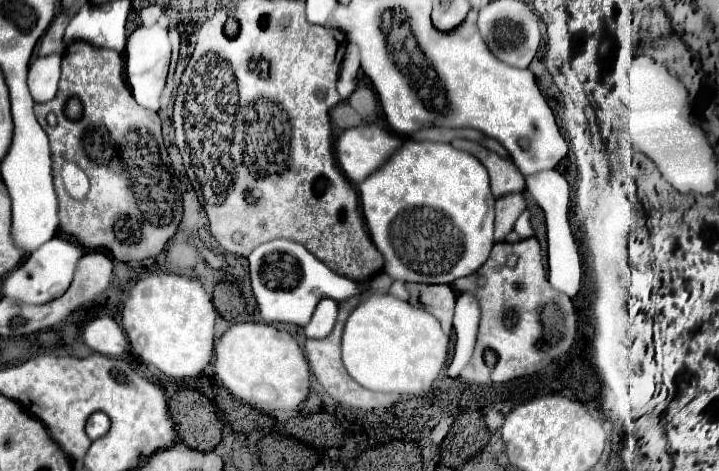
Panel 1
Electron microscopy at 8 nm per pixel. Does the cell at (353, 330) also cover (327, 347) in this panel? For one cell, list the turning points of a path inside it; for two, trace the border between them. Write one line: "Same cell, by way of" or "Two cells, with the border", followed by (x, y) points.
Two cells, with the border (360, 302), (350, 312), (344, 324), (341, 339), (341, 357), (349, 377), (352, 377), (364, 388), (372, 390)

